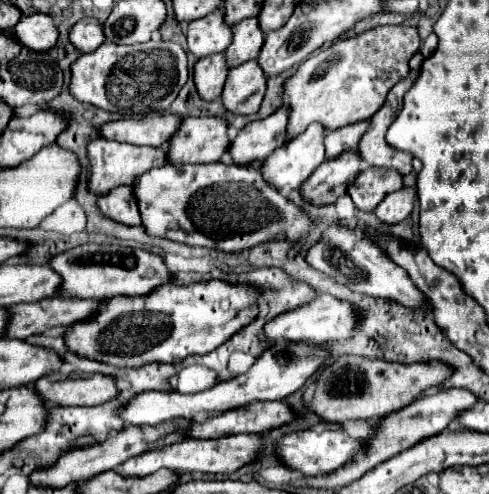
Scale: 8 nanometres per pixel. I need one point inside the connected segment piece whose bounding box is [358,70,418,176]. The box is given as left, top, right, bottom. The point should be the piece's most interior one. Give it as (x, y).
(373, 149)

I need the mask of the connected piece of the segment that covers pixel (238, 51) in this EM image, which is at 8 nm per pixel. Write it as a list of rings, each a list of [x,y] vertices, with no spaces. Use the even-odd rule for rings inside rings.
[[[248,18],[232,26],[232,44],[224,52],[228,68],[236,68],[248,60],[254,60],[262,44],[264,44],[264,34],[260,34],[256,18]]]

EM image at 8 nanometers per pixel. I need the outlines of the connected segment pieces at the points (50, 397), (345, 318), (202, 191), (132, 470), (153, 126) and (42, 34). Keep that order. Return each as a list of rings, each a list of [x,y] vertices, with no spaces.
[[[84,374],[80,378],[54,380],[54,376],[42,376],[32,384],[44,404],[52,406],[96,406],[118,394],[114,378],[102,374]]]
[[[320,294],[312,302],[308,302],[304,306],[298,306],[294,310],[282,312],[276,318],[268,320],[264,324],[264,330],[262,330],[262,340],[266,340],[268,344],[276,344],[280,340],[286,340],[286,342],[312,340],[314,344],[324,344],[324,342],[334,342],[334,340],[348,340],[358,332],[358,328],[356,328],[358,320],[356,318],[358,318],[358,312],[352,310],[352,304],[336,300],[330,294]]]
[[[166,164],[152,168],[152,172],[136,178],[132,194],[136,196],[142,224],[150,236],[188,246],[240,252],[264,244],[280,232],[298,240],[312,228],[312,222],[288,198],[270,188],[258,170],[236,164]]]
[[[238,434],[238,436],[224,436],[216,440],[194,440],[186,438],[176,444],[168,444],[162,448],[148,450],[140,456],[128,458],[124,464],[120,464],[118,474],[120,476],[148,476],[160,468],[176,470],[176,472],[206,472],[206,474],[230,474],[238,470],[240,466],[252,462],[256,458],[256,450],[260,446],[258,434]]]
[[[148,114],[140,120],[114,120],[106,122],[104,126],[98,128],[100,138],[106,140],[116,140],[116,142],[128,142],[136,146],[154,146],[160,148],[164,146],[172,132],[180,126],[182,118],[174,114]]]
[[[32,14],[32,16],[24,16],[16,24],[14,36],[16,40],[20,40],[20,44],[24,44],[24,48],[32,52],[44,52],[56,44],[58,30],[50,16]]]

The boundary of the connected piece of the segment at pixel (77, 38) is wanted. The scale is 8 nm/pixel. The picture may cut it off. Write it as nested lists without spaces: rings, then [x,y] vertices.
[[[84,18],[80,22],[76,22],[70,28],[68,34],[70,42],[74,44],[74,48],[82,54],[88,54],[92,50],[96,50],[102,42],[104,42],[104,34],[102,34],[102,26],[96,18]]]

